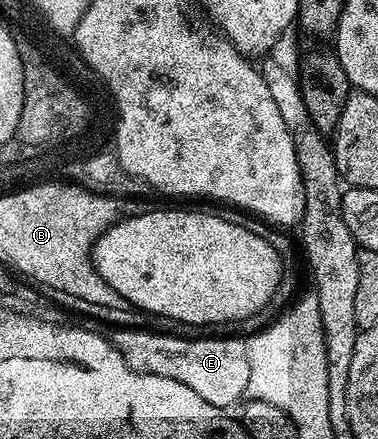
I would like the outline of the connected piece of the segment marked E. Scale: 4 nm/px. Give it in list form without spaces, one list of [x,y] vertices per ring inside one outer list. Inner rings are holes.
[[[122,327],[112,332],[111,342],[132,371],[137,371],[140,375],[151,373],[159,377],[171,377],[171,381],[187,385],[187,389],[199,393],[203,401],[211,401],[211,405],[216,407],[232,408],[232,403],[240,404],[245,395],[251,367],[247,361],[244,338],[180,339],[174,335]]]

